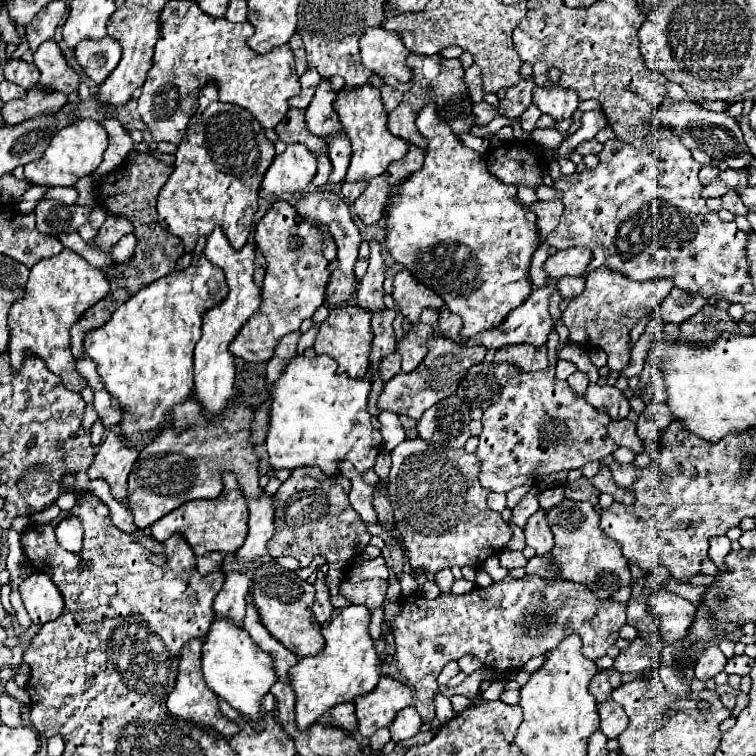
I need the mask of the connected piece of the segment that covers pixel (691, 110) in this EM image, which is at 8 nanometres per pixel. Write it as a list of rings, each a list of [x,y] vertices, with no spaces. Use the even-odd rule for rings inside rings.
[[[665,99],[663,105],[657,107],[655,117],[667,125],[673,133],[677,133],[677,137],[681,139],[681,143],[689,149],[701,149],[705,153],[709,153],[709,157],[713,157],[715,161],[725,159],[725,163],[731,169],[743,169],[745,163],[749,163],[753,159],[753,155],[749,153],[747,143],[743,141],[741,129],[737,119],[729,117],[727,113],[715,113],[715,111],[707,111],[703,107],[699,107],[693,101],[673,101],[673,99]]]

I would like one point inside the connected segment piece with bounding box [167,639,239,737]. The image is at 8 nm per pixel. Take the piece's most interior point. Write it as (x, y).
(191, 699)

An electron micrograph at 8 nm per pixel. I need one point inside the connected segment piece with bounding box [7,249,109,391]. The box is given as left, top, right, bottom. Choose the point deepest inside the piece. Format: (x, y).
(59, 289)

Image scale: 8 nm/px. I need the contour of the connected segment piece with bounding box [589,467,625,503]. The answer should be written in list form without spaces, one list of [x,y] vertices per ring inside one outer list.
[[[601,467],[601,469],[599,469],[599,473],[597,473],[595,477],[591,477],[591,479],[589,479],[589,483],[591,483],[595,489],[599,489],[601,493],[609,493],[609,495],[613,495],[613,497],[615,497],[615,501],[623,503],[625,489],[621,489],[621,487],[617,487],[617,485],[615,485],[615,481],[613,481],[613,477],[611,477],[609,467]]]

